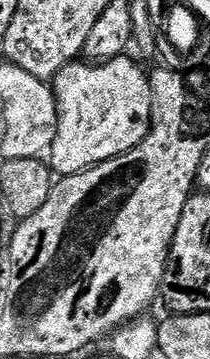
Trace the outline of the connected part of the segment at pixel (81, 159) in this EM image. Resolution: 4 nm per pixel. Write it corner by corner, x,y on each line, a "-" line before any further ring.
123,54
104,63
73,62
55,76
56,137
50,153
50,167
57,177
85,172
96,164
130,152
147,138
152,129
149,73
127,58

